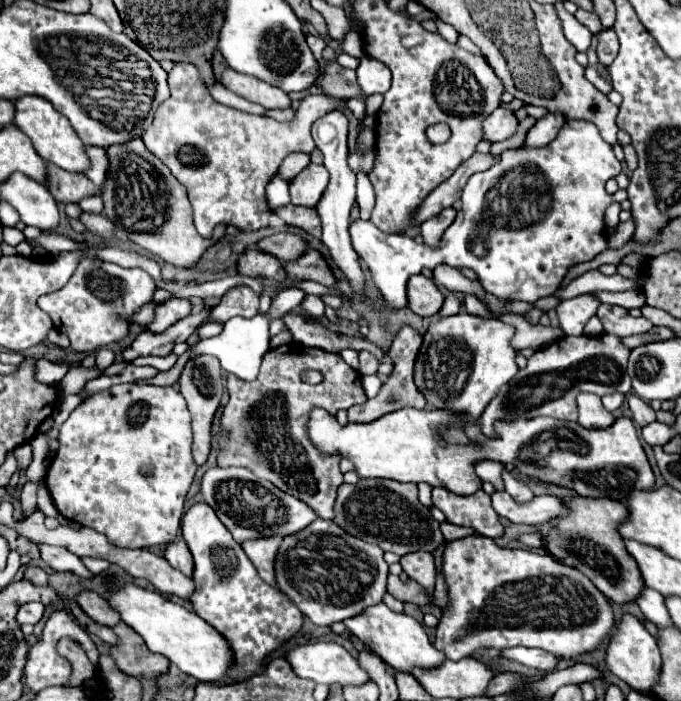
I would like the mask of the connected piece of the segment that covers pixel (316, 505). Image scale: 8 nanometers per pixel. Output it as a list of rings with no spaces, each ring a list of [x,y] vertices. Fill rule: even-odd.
[[[290,342],[266,352],[256,380],[246,382],[228,374],[226,388],[230,400],[220,418],[222,452],[218,456],[218,466],[244,466],[282,492],[306,502],[320,518],[332,520],[336,492],[344,482],[338,468],[340,460],[336,456],[328,458],[312,446],[306,422],[314,406],[322,406],[328,414],[336,416],[338,410],[364,404],[366,394],[360,374],[352,370],[340,354]],[[302,370],[318,370],[324,374],[324,380],[316,386],[304,384],[300,380]]]

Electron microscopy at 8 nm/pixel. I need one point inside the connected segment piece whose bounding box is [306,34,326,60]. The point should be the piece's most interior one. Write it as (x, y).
(316, 44)

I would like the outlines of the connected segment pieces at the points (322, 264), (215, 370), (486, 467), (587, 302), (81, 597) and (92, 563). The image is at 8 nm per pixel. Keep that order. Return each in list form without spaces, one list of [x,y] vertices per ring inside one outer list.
[[[306,250],[298,260],[286,262],[284,268],[288,278],[292,280],[314,280],[326,288],[334,288],[336,284],[326,260],[320,256],[318,250]]]
[[[200,356],[196,360],[188,360],[186,366],[184,366],[184,372],[178,380],[178,388],[180,388],[180,394],[184,396],[186,404],[188,404],[188,410],[192,414],[192,432],[194,432],[194,446],[192,446],[192,452],[194,452],[194,462],[198,466],[202,466],[206,460],[208,460],[208,454],[210,454],[210,448],[212,448],[212,424],[214,424],[214,414],[220,406],[220,398],[222,398],[222,392],[224,392],[224,386],[222,386],[222,366],[218,362],[218,358],[214,356]]]
[[[482,460],[482,462],[476,462],[476,472],[480,474],[482,480],[488,480],[494,484],[496,490],[504,490],[504,482],[502,482],[502,464],[500,462],[488,462],[488,460]]]
[[[590,294],[560,302],[556,306],[556,314],[558,314],[560,328],[564,330],[564,334],[567,336],[582,335],[586,322],[596,314],[598,306],[600,306],[600,302]]]
[[[82,590],[82,592],[76,596],[76,602],[78,602],[78,606],[80,606],[94,622],[98,622],[98,624],[104,624],[104,626],[114,628],[114,626],[120,622],[118,614],[116,614],[112,608],[106,606],[104,598],[100,598],[98,594],[94,594],[94,592],[90,592],[90,590]]]
[[[82,558],[82,562],[84,562],[86,568],[88,568],[90,572],[94,572],[94,574],[104,572],[104,570],[110,566],[110,562],[106,562],[106,560],[98,560],[98,558]]]

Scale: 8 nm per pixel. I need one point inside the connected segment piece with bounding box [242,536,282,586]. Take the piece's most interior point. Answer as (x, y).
(261, 551)

